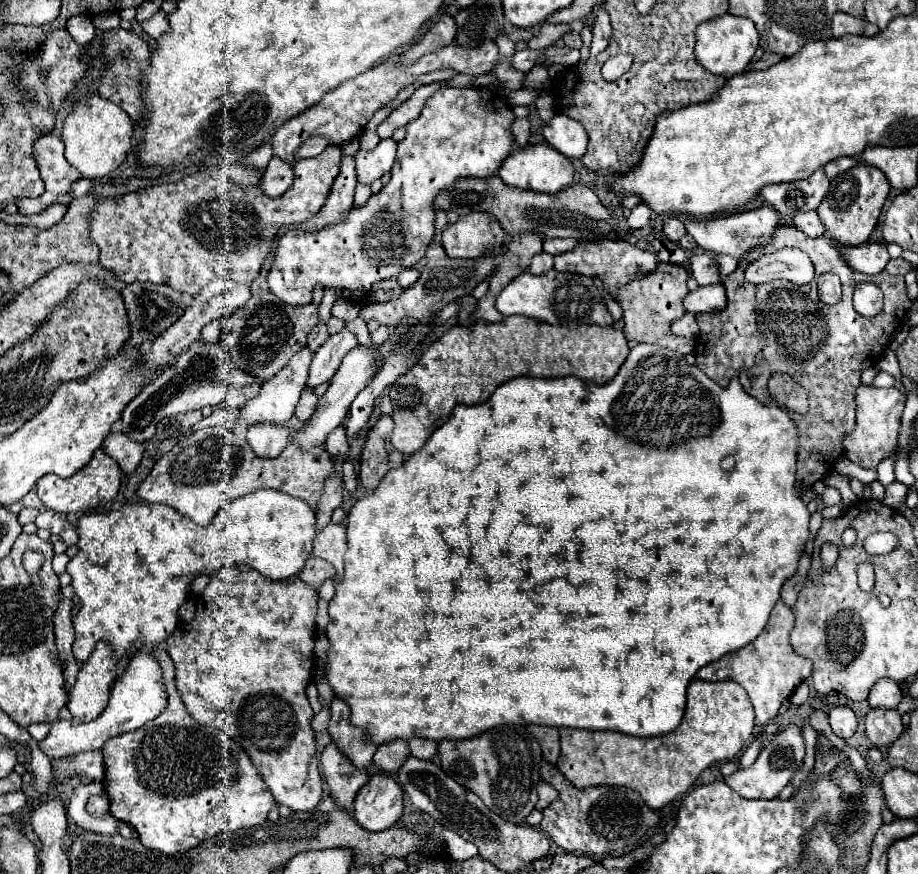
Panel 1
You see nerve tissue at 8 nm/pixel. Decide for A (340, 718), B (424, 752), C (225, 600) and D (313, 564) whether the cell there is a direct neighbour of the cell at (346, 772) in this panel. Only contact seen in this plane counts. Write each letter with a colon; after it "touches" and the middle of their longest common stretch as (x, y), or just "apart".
A: touches (348, 758)
B: apart
C: touches (320, 769)
D: apart

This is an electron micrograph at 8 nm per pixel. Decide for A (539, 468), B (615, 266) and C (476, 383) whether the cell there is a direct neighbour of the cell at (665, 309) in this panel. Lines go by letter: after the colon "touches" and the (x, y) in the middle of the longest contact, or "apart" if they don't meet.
A: touches (663, 347)
B: touches (637, 278)
C: touches (624, 335)

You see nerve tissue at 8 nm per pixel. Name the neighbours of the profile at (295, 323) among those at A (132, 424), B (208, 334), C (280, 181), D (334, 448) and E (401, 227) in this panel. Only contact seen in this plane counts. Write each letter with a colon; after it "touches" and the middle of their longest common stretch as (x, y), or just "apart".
A: touches (237, 367)
B: touches (220, 329)
C: apart
D: apart
E: touches (289, 303)

